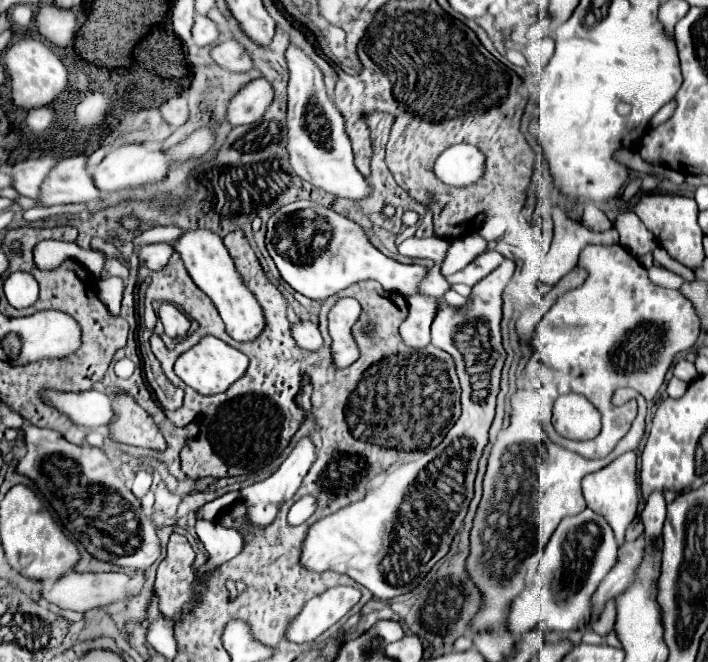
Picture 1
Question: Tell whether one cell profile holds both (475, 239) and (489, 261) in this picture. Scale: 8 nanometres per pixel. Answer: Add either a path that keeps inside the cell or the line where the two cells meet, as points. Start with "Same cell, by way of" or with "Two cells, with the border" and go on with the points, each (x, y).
Two cells, with the border (447, 278), (463, 270), (472, 260), (475, 260), (487, 250)

